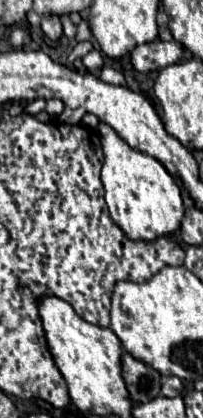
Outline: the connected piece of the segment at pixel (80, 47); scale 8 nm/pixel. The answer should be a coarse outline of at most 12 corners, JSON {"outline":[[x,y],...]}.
{"outline":[[90,41],[78,43],[67,57],[72,66],[93,49]]}

